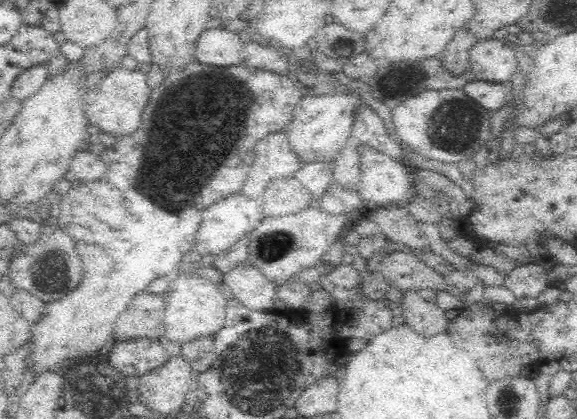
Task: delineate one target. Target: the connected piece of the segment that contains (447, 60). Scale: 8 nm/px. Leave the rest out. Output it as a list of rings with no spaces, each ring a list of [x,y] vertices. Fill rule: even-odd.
[[[463,28],[455,34],[455,38],[451,40],[445,52],[437,57],[450,74],[461,76],[468,70],[469,52],[478,42],[478,39],[473,36],[469,28]]]

